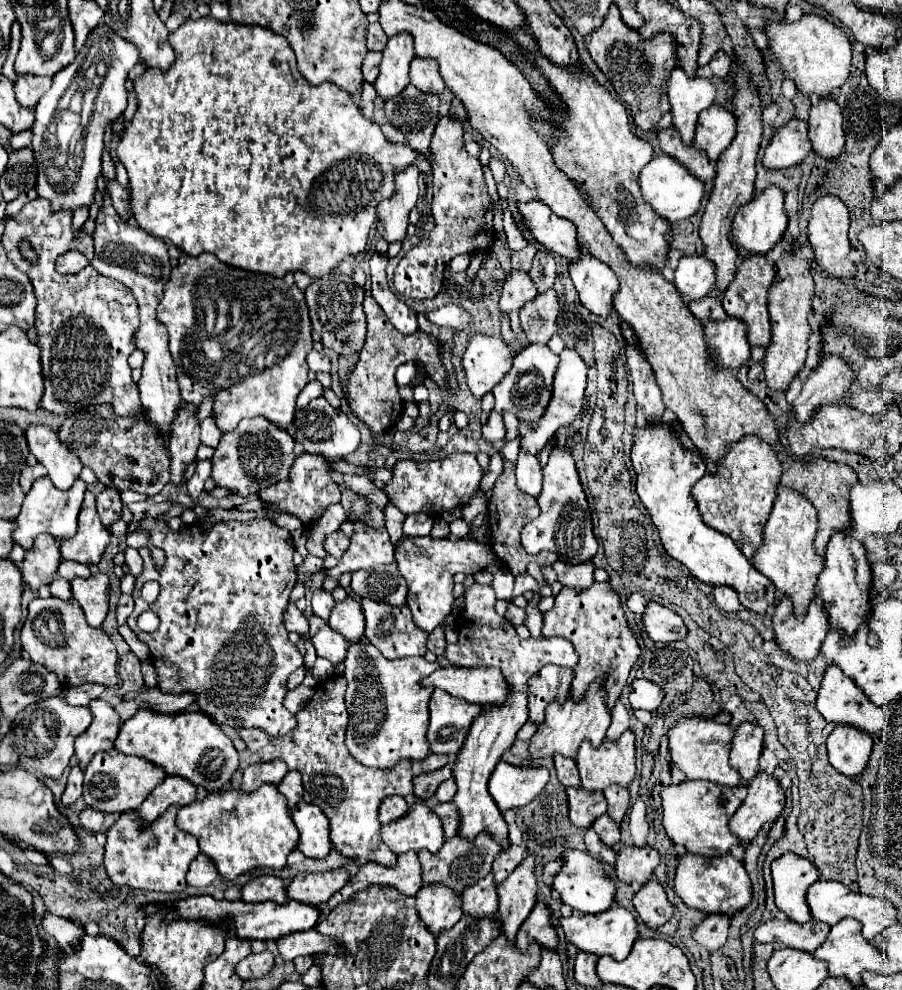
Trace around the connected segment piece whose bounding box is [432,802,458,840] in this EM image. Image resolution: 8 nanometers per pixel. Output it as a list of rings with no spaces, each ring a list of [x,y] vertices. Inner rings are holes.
[[[446,802],[446,804],[438,804],[432,808],[432,812],[442,820],[442,828],[444,828],[444,838],[452,838],[456,834],[456,828],[458,828],[458,812],[454,808],[452,802]]]

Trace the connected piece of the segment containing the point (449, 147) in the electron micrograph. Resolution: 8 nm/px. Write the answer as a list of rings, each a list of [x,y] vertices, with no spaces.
[[[450,116],[440,118],[434,128],[434,136],[430,142],[432,154],[432,216],[434,216],[434,230],[428,238],[420,240],[414,248],[410,248],[404,258],[400,260],[394,272],[394,288],[404,298],[414,300],[428,300],[440,292],[442,286],[442,272],[440,268],[446,266],[458,254],[488,254],[494,244],[494,204],[490,200],[482,166],[478,158],[468,156],[464,150],[462,140],[462,124],[452,120]]]

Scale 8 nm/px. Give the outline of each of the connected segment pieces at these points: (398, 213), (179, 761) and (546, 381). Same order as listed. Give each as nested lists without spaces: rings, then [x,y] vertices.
[[[408,166],[396,176],[398,192],[378,204],[378,234],[388,242],[404,242],[408,228],[408,214],[418,200],[418,168]]]
[[[142,706],[130,720],[122,724],[114,742],[114,750],[140,756],[160,766],[168,776],[182,776],[194,786],[204,786],[208,792],[226,790],[232,774],[238,770],[238,752],[232,740],[204,712],[158,714],[148,706]]]
[[[530,344],[526,350],[522,350],[516,356],[512,370],[494,388],[494,396],[496,396],[494,410],[500,414],[514,412],[518,418],[524,418],[524,420],[538,420],[538,416],[542,416],[550,400],[550,386],[552,386],[556,368],[558,368],[558,356],[548,346]]]

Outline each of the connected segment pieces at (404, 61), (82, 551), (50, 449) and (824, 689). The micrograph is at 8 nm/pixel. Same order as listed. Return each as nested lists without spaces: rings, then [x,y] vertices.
[[[406,32],[392,36],[388,40],[380,64],[380,74],[374,82],[374,88],[382,100],[398,96],[410,84],[408,68],[412,58],[414,58],[414,42],[410,40],[410,36],[406,36]]]
[[[88,490],[84,494],[84,502],[78,514],[78,532],[74,538],[64,540],[60,544],[62,560],[74,560],[80,564],[98,564],[110,540],[110,532],[102,528],[96,512],[96,498]]]
[[[28,426],[26,440],[30,452],[48,470],[52,484],[58,490],[70,490],[82,472],[82,464],[64,444],[58,444],[56,430],[48,426]]]
[[[828,666],[818,690],[818,698],[816,698],[816,710],[832,724],[850,724],[856,728],[862,728],[868,734],[878,732],[878,728],[882,728],[882,724],[886,724],[886,714],[880,706],[876,706],[856,684],[854,680],[850,680],[840,666]]]

